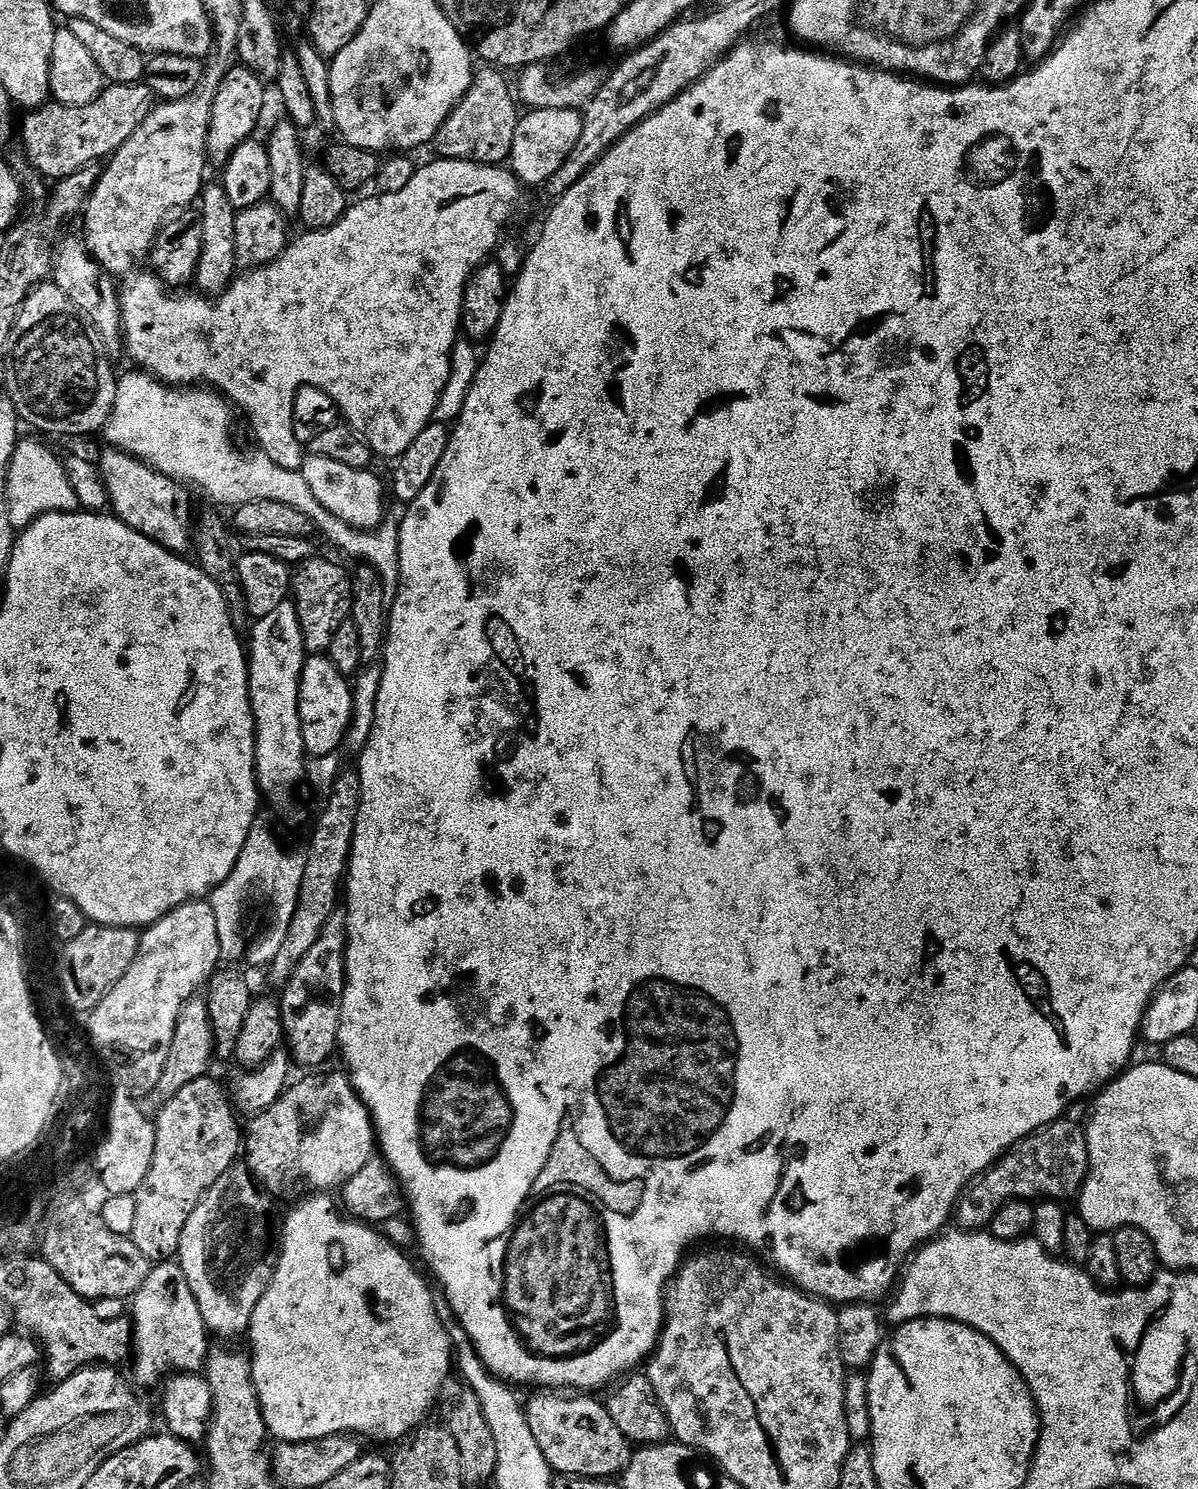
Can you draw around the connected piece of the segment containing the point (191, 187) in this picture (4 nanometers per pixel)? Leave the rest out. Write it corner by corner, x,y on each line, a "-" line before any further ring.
198,85
196,91
186,98
157,103
148,117
140,123
138,130
134,130
128,141
107,161
108,168
106,164
101,171
100,181
88,197
82,213
82,239
92,251
93,258
108,271
109,276
127,277
137,267
136,259
139,256
147,257
151,253
153,244
169,217
177,210
187,209
197,203
206,183
204,164
206,165
208,127
214,94
218,94
218,88
202,88

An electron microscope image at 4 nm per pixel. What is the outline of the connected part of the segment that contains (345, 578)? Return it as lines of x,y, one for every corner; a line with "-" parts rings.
316,554
305,560
291,573
290,600
296,606
302,642
305,653
308,654
327,653
338,626
342,626
342,622
350,618
354,608
352,576
349,569
347,572
342,565
335,564
332,560
323,560
320,556

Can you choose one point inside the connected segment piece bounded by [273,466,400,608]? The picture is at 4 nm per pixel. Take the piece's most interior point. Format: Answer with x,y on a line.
380,548

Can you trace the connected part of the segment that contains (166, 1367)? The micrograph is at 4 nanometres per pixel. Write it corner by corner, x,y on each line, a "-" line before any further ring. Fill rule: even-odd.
157,1263
136,1291
134,1303
136,1305
130,1308
130,1319
134,1325
134,1380
137,1385
159,1385
173,1374
196,1374
205,1367
210,1333
204,1326
198,1302
194,1302
194,1294
190,1294
190,1286
179,1263

